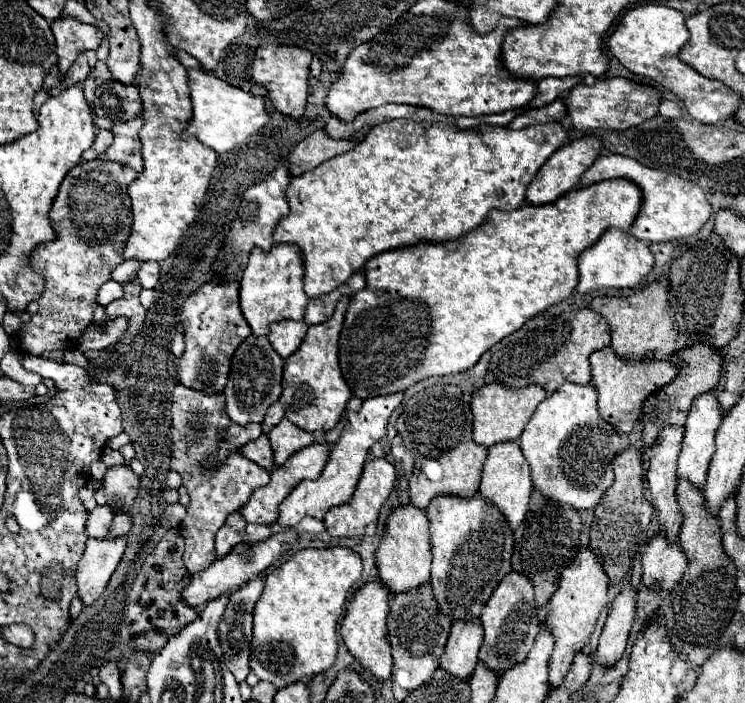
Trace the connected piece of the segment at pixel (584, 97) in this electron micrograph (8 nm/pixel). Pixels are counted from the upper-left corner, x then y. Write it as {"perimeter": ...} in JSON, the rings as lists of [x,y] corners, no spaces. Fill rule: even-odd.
{"perimeter":[[[623,77],[597,79],[593,85],[577,85],[565,97],[565,107],[573,121],[571,125],[575,131],[591,131],[591,129],[625,131],[655,117],[659,103],[661,103],[661,93],[655,87],[639,85]]]}

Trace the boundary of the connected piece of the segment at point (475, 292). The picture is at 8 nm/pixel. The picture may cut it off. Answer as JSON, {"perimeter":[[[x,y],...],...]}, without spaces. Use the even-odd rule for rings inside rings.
{"perimeter":[[[623,179],[601,181],[601,183],[595,183],[589,187],[573,189],[549,205],[523,205],[511,213],[503,213],[503,211],[493,209],[487,215],[487,219],[479,227],[475,227],[471,233],[463,235],[461,241],[437,243],[437,245],[417,245],[411,249],[407,249],[407,247],[405,249],[393,249],[393,251],[385,251],[385,253],[369,259],[363,267],[367,285],[365,285],[365,289],[357,291],[349,299],[345,323],[343,323],[341,337],[339,337],[339,365],[341,365],[341,373],[347,381],[347,385],[351,387],[353,395],[359,399],[367,399],[367,397],[375,397],[375,395],[389,395],[389,393],[405,391],[409,385],[413,385],[421,379],[427,379],[431,375],[453,375],[453,373],[471,369],[487,349],[491,349],[495,343],[499,343],[501,339],[505,339],[513,331],[521,329],[527,319],[531,319],[539,311],[567,299],[575,291],[577,281],[579,281],[579,273],[577,273],[579,253],[585,251],[587,247],[591,247],[603,235],[603,231],[609,227],[617,227],[617,229],[627,231],[631,227],[631,223],[635,221],[635,215],[639,213],[639,203],[641,203],[641,191],[633,183],[629,183],[627,179],[625,181]]]}

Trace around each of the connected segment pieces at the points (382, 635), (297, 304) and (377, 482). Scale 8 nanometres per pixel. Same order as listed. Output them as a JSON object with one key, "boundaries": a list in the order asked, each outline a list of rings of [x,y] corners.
{"boundaries":[[[[379,579],[361,585],[353,595],[353,599],[349,601],[349,607],[341,625],[341,637],[347,649],[363,667],[367,667],[381,681],[391,677],[391,667],[393,667],[391,645],[387,639],[387,623],[385,623],[389,613],[389,599],[391,599],[391,591]]],[[[275,245],[269,253],[263,253],[261,249],[253,249],[249,263],[243,271],[241,289],[239,289],[239,305],[241,313],[251,327],[251,333],[255,337],[269,335],[269,325],[293,319],[301,321],[305,315],[309,299],[303,291],[303,259],[299,255],[297,245]]],[[[371,459],[365,463],[365,469],[363,469],[363,475],[359,479],[359,485],[355,489],[355,495],[351,497],[349,503],[345,505],[339,505],[339,507],[333,507],[323,523],[325,523],[325,529],[331,537],[361,537],[361,535],[375,535],[377,531],[377,517],[379,517],[379,509],[381,505],[385,503],[385,499],[389,497],[389,493],[393,491],[393,485],[395,485],[395,479],[397,479],[397,469],[387,463],[385,459]]]]}

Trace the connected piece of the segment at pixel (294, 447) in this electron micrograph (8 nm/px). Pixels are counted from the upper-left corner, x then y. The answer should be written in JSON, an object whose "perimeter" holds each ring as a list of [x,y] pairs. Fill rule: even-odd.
{"perimeter":[[[285,417],[281,419],[281,423],[277,427],[273,427],[273,431],[267,437],[269,437],[271,449],[273,449],[275,467],[283,465],[299,449],[315,443],[315,437],[311,433],[301,431],[297,425],[289,423],[289,419],[285,419]]]}

